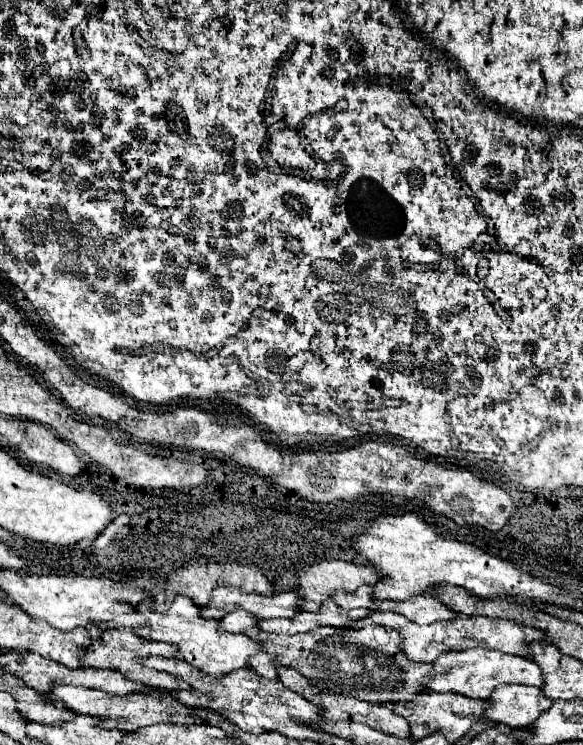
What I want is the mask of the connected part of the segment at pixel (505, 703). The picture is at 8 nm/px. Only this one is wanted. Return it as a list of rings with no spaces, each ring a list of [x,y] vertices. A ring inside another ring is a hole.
[[[501,685],[493,691],[489,701],[491,707],[485,711],[485,717],[513,729],[533,725],[537,717],[553,705],[551,699],[545,699],[541,689],[527,685]]]

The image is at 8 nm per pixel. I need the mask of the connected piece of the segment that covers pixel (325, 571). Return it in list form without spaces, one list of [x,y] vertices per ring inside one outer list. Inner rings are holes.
[[[337,559],[309,565],[301,575],[301,607],[305,611],[317,611],[323,607],[323,601],[333,599],[337,591],[345,589],[353,593],[361,585],[375,585],[377,579],[381,579],[381,575],[377,575],[377,569],[369,565],[355,565]]]

